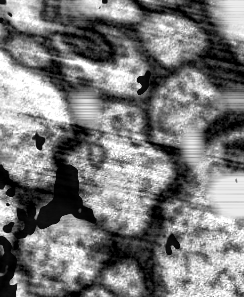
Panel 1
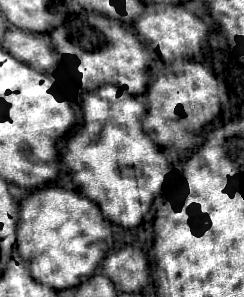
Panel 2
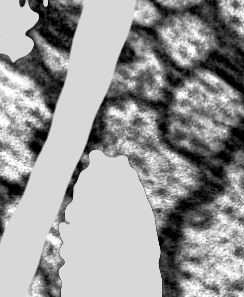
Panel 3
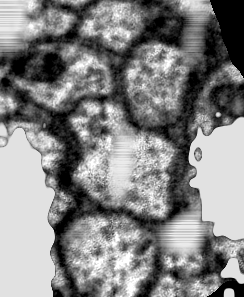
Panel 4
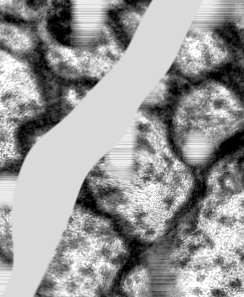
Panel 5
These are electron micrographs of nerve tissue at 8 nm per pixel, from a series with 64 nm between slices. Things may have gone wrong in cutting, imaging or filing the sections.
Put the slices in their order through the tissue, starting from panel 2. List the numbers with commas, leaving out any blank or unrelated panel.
2, 4, 3, 5, 1

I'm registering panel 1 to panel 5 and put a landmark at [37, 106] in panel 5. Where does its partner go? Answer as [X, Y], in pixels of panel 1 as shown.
[67, 124]

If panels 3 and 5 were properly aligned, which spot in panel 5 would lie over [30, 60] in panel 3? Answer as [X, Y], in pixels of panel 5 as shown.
[33, 52]

